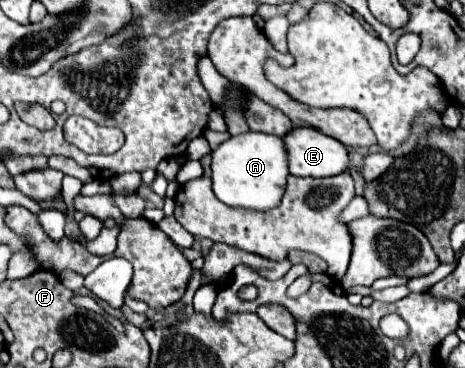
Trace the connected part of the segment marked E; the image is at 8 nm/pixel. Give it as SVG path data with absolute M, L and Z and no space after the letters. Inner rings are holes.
M295 127L285 135L289 171L295 177L333 177L349 171L349 151L337 139L311 127Z

